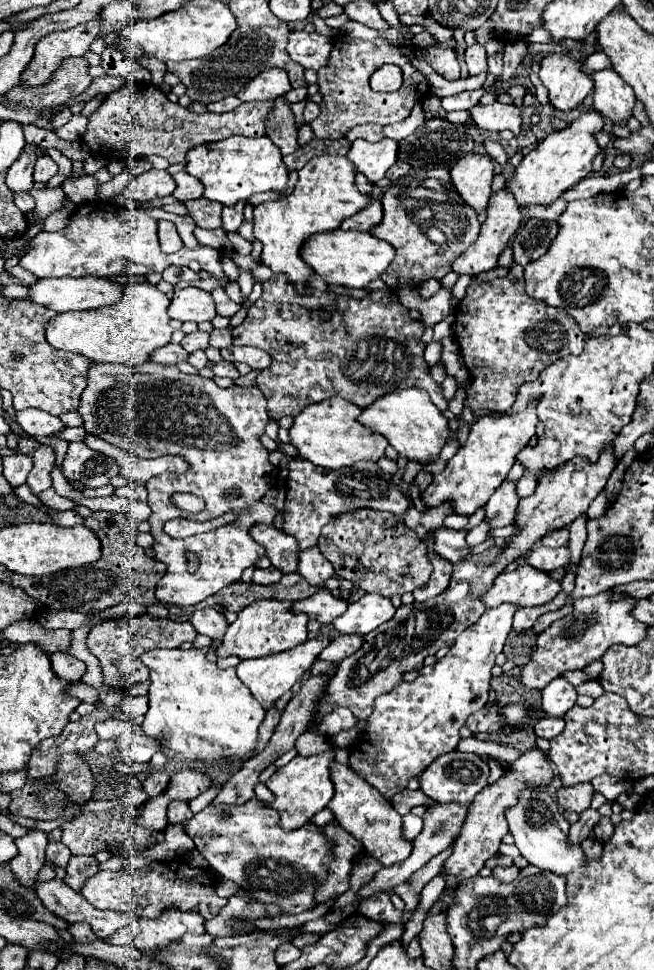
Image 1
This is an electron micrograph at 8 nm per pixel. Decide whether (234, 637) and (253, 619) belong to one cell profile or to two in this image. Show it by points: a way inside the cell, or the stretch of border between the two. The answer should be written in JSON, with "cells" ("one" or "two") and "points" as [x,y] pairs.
{"cells":"one","points":[[236,637]]}

